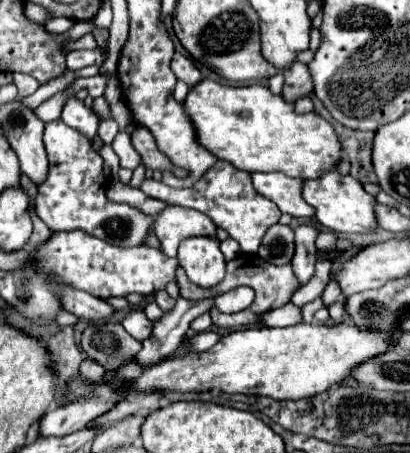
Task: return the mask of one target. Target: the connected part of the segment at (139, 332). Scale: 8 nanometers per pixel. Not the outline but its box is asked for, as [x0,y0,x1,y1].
[122,307,152,341]

